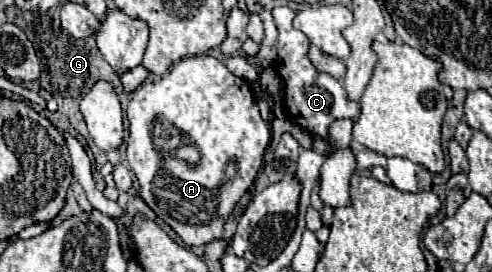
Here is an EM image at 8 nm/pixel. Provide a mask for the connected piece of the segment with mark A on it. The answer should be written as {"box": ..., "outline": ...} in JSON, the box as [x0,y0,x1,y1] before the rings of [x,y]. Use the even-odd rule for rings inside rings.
{"box":[126,55,270,245],"outline":[[[210,55],[180,59],[180,61],[178,61],[176,65],[172,65],[170,71],[164,73],[162,77],[150,75],[150,77],[134,91],[134,97],[132,97],[132,101],[130,101],[126,113],[128,113],[128,121],[130,121],[130,139],[128,139],[128,149],[126,149],[126,153],[128,153],[130,169],[134,171],[136,179],[140,181],[140,187],[142,187],[142,189],[140,189],[140,195],[142,195],[142,199],[154,209],[154,213],[156,213],[160,219],[164,219],[164,221],[182,237],[184,243],[188,243],[188,245],[208,245],[212,239],[222,239],[222,237],[224,237],[224,221],[226,221],[228,215],[232,213],[232,209],[234,209],[234,205],[238,203],[238,199],[252,187],[252,183],[254,183],[254,179],[256,179],[256,175],[258,175],[258,171],[260,171],[260,167],[262,167],[262,163],[264,163],[264,151],[266,151],[266,147],[268,147],[268,143],[270,143],[270,125],[260,117],[258,105],[256,105],[256,99],[254,99],[254,95],[252,95],[252,91],[250,91],[248,81],[246,81],[246,79],[240,79],[240,77],[236,77],[236,75],[232,75],[222,61],[218,61],[218,59],[210,57]],[[154,141],[170,141],[168,153],[166,153],[166,155],[160,155],[160,153],[154,149]],[[172,141],[192,143],[192,145],[196,147],[198,155],[200,155],[198,161],[192,163],[192,161],[186,161],[186,159],[178,157],[178,155],[176,155],[176,147],[172,147]]]}

